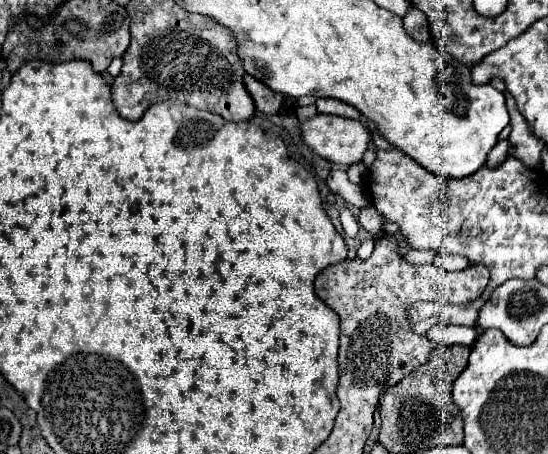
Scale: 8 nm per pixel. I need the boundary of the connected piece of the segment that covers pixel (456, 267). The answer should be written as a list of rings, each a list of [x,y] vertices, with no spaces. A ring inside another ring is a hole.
[[[437,255],[435,263],[447,271],[463,271],[463,269],[471,267],[471,261],[467,257],[459,257],[459,255]]]

